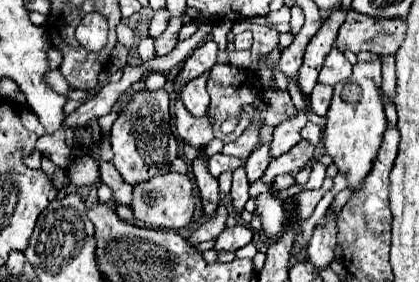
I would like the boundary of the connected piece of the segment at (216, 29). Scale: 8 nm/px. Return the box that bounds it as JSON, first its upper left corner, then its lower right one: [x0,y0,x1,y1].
[211,20,233,63]

